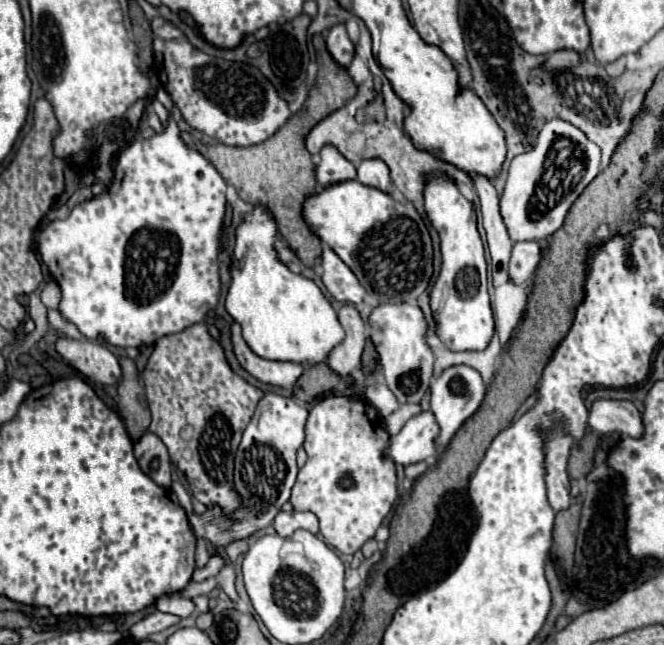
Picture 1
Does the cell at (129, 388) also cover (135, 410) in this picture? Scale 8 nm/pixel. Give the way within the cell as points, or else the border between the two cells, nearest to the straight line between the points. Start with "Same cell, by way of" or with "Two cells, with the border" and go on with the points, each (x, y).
Same cell, by way of (132, 399)

